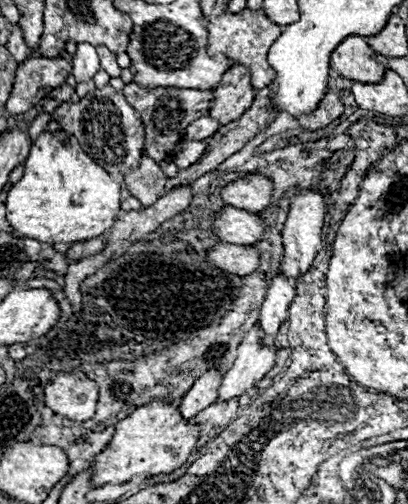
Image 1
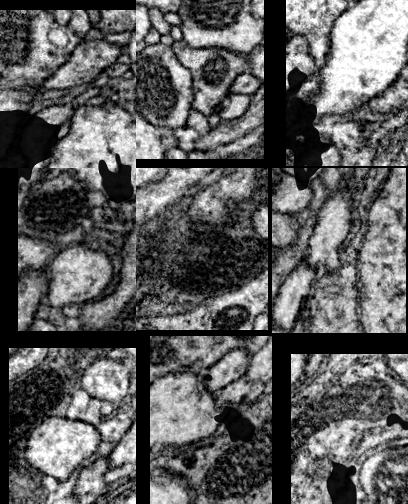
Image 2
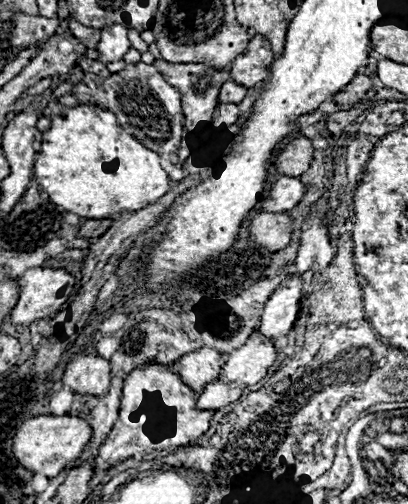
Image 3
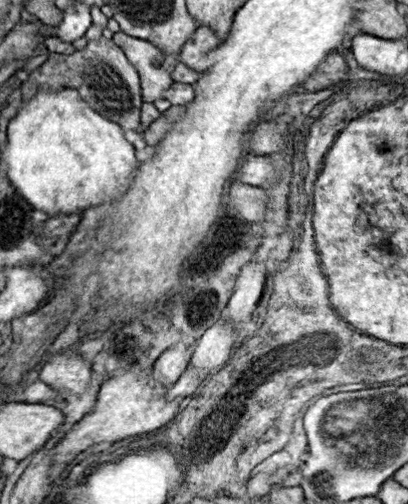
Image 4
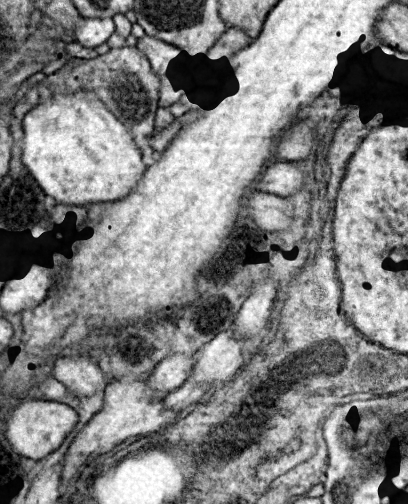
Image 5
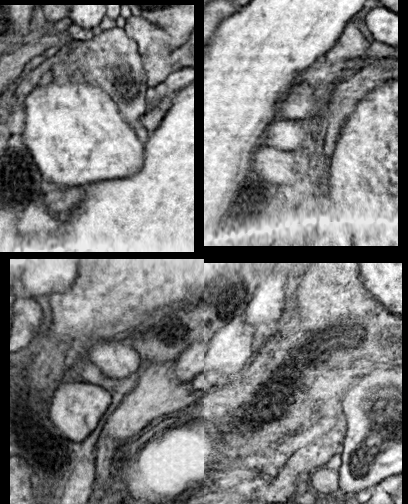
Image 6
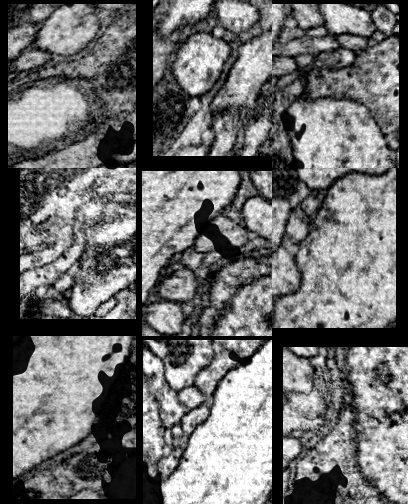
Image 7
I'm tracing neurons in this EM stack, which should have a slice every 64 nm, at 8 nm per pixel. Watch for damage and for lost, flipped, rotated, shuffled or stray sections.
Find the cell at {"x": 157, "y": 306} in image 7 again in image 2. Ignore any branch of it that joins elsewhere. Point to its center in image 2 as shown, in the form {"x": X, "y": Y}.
{"x": 290, "y": 196}

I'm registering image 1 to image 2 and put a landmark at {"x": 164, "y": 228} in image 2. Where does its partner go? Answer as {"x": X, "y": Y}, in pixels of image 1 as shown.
{"x": 133, "y": 277}

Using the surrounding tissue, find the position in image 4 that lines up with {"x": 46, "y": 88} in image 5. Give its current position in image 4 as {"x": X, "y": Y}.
{"x": 28, "y": 88}

